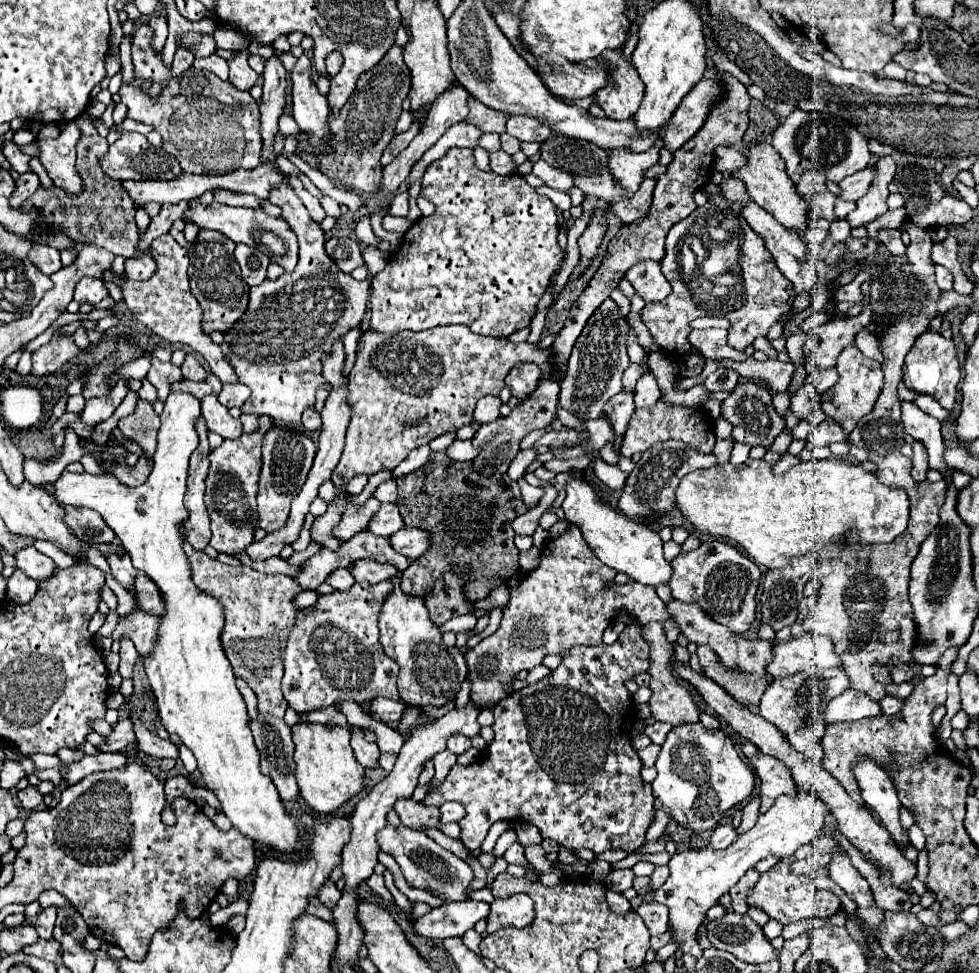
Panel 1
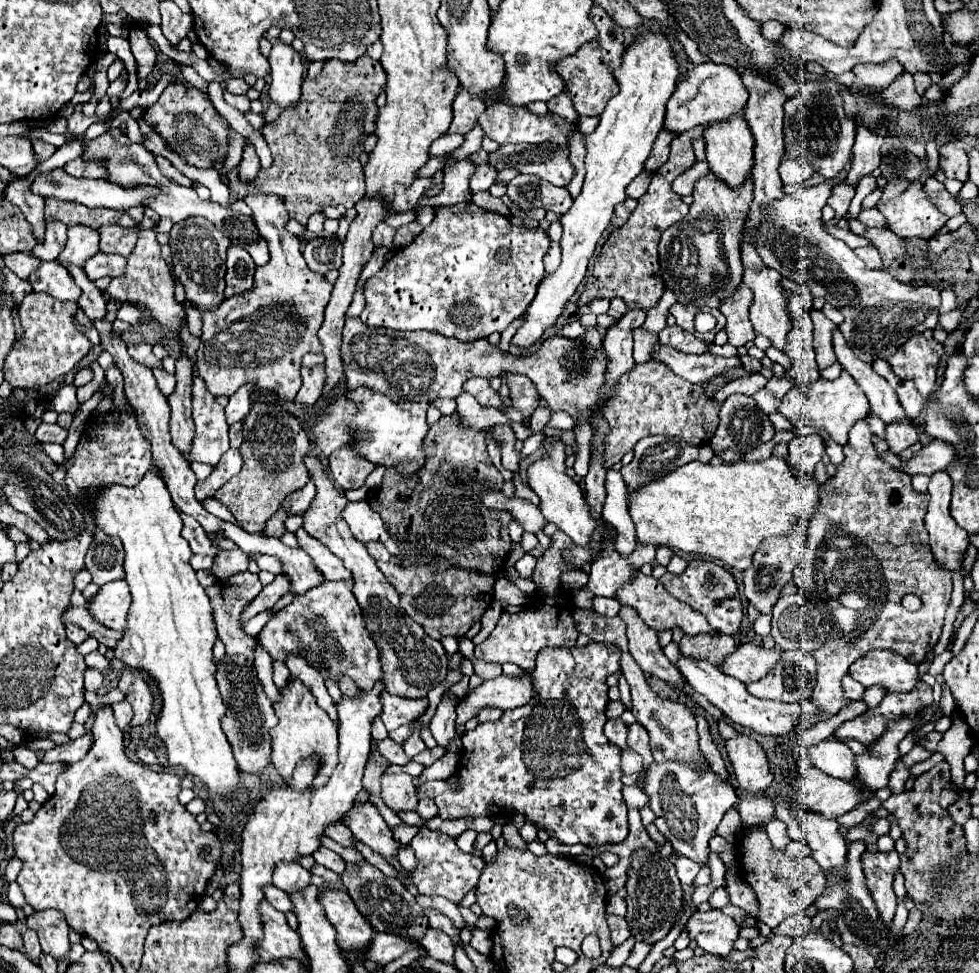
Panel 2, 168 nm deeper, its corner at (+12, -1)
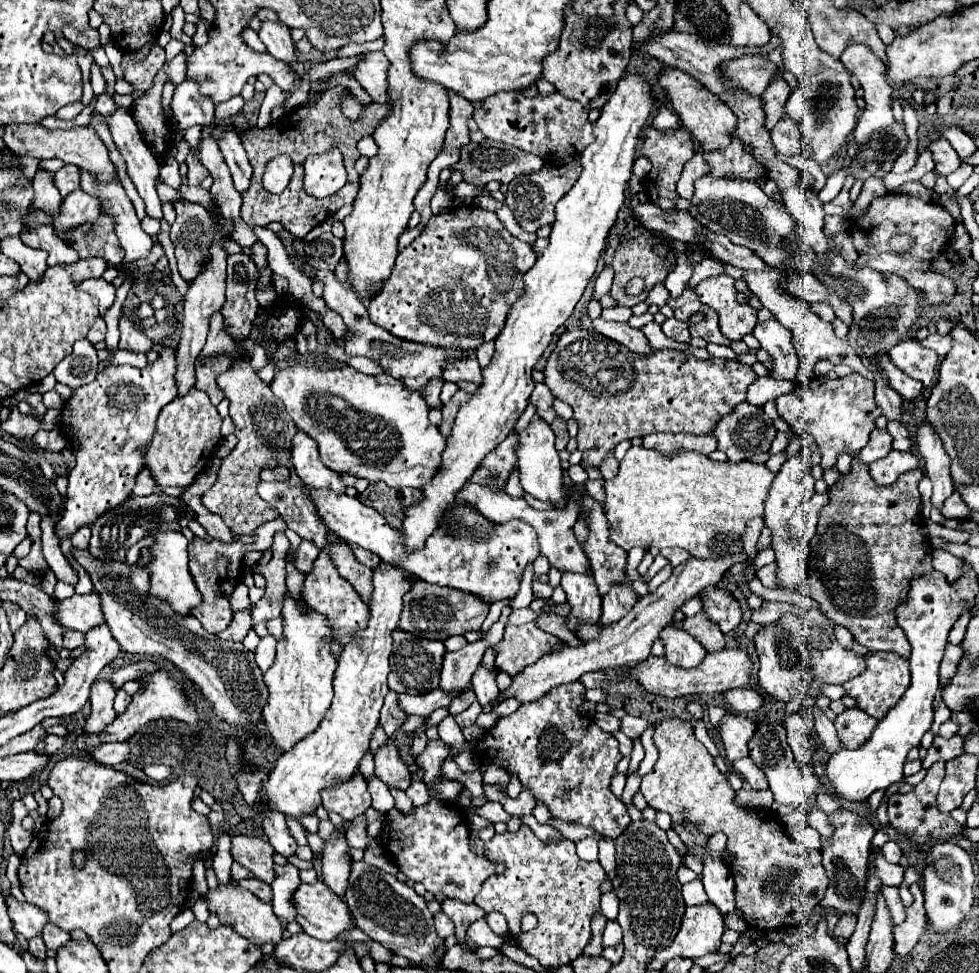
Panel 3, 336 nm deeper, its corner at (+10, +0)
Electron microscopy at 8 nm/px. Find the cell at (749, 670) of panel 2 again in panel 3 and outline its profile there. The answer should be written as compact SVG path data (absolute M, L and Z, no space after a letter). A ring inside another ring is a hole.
M718 650L718 652L706 654L704 662L700 662L700 666L696 666L692 670L676 668L676 666L668 664L664 658L648 656L644 662L630 668L628 674L632 680L636 680L650 694L660 694L666 698L678 698L678 696L688 696L688 694L726 692L732 688L746 686L746 682L750 680L750 670L752 670L752 662L744 650Z

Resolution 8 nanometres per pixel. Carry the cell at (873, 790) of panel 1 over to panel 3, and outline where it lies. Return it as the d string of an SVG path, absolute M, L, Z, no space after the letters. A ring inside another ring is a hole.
M818 708L814 710L814 728L816 728L816 736L820 740L820 746L826 752L834 754L834 752L838 752L842 748L842 742L836 736L832 720L828 720L828 716L822 710L818 710Z

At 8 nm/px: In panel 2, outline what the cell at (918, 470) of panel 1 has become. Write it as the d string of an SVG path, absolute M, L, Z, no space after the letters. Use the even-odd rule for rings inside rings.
M888 425L886 427L886 443L892 453L900 455L904 449L914 445L918 441L918 433L914 427L906 425Z

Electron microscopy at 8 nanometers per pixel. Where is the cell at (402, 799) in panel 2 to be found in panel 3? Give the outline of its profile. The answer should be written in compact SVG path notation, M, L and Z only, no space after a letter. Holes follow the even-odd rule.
M388 740L382 748L374 752L374 762L376 762L376 776L384 780L384 784L400 790L406 790L410 786L408 768L402 762L400 752L392 740Z

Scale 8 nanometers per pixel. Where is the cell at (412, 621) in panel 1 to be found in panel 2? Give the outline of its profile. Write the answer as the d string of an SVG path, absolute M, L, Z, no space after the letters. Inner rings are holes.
M306 455L304 463L308 467L310 477L316 483L316 497L312 501L310 511L306 513L302 527L320 543L324 543L334 555L338 555L344 561L344 565L352 571L354 595L362 607L364 625L370 631L370 637L374 639L380 651L386 691L390 695L398 695L406 699L428 697L428 693L434 687L438 687L448 675L448 655L442 643L430 639L430 635L426 635L426 631L422 631L422 627L418 627L418 623L414 623L414 619L410 619L410 615L402 611L398 591L394 591L394 587L386 583L386 577L382 575L382 571L378 571L376 561L366 551L366 545L358 543L358 539L350 535L350 529L342 519L342 507L346 507L348 499L336 489L334 481L324 473L322 463L312 455Z

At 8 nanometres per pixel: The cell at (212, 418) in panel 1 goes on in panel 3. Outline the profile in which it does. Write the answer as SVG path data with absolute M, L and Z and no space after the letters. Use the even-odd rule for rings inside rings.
M192 388L188 394L172 400L160 410L156 432L144 452L144 468L150 470L152 478L160 486L188 488L212 460L214 450L222 440L220 424L222 418L218 410L212 406L208 394Z

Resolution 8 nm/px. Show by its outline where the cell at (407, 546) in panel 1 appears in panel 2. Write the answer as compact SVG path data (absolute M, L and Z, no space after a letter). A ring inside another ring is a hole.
M366 543L366 547L368 547L368 553L378 561L378 559L382 559L382 561L390 561L390 553L386 551L386 547L382 547L380 543Z

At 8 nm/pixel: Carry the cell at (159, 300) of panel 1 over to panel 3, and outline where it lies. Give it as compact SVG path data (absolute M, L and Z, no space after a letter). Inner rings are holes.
M80 170L80 188L92 196L100 198L100 210L114 220L114 228L120 240L120 246L126 250L124 262L134 262L150 254L152 238L140 228L134 206L126 196L120 182L96 182L88 170Z

